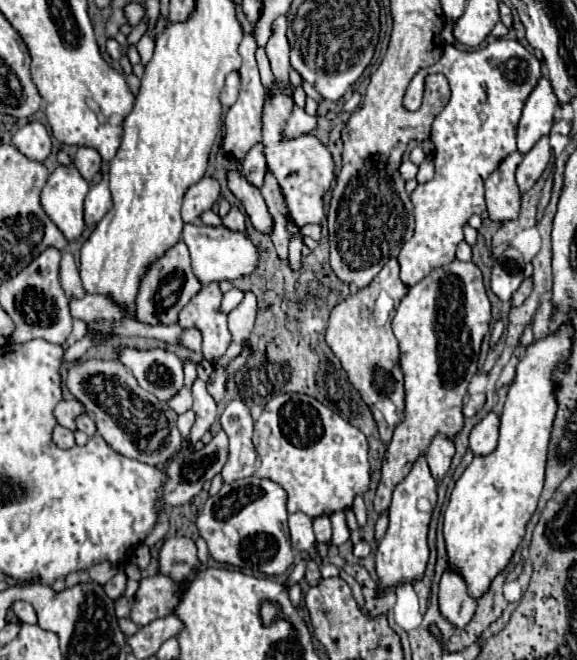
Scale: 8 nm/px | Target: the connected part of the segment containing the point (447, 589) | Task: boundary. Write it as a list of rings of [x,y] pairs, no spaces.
[[[446,569],[440,579],[440,613],[456,627],[464,627],[476,611],[476,599],[468,593],[468,585],[460,573]]]

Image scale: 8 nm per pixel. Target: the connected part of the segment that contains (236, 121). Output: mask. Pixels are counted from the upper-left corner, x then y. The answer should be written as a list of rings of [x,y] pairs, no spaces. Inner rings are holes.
[[[246,35],[244,41],[240,43],[240,55],[242,55],[242,67],[240,67],[240,95],[238,101],[228,109],[226,119],[224,119],[224,127],[226,127],[226,135],[224,135],[224,151],[232,161],[242,163],[244,155],[250,151],[252,145],[260,143],[260,109],[264,109],[264,101],[266,101],[266,91],[260,83],[260,73],[258,73],[258,63],[256,63],[256,39],[252,35]]]

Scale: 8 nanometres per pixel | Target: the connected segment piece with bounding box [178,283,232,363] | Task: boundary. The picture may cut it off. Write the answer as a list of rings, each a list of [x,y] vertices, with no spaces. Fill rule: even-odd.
[[[210,283],[190,299],[178,317],[180,327],[196,327],[202,331],[202,357],[210,363],[222,357],[232,341],[226,327],[226,315],[218,311],[220,301],[222,291],[218,289],[218,283]]]

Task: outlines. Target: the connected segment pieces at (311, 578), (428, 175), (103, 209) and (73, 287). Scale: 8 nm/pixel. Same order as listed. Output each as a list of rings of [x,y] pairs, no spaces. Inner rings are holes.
[[[310,559],[308,561],[305,577],[309,586],[314,586],[321,582],[322,577],[320,573],[320,568],[314,559]]]
[[[426,157],[424,163],[420,165],[420,171],[418,171],[418,175],[416,175],[416,181],[418,181],[418,183],[426,183],[426,181],[430,181],[432,177],[434,177],[434,161],[432,161],[432,157]]]
[[[103,162],[101,167],[102,181],[98,185],[90,185],[90,191],[84,201],[84,221],[88,227],[94,227],[112,207],[112,197],[110,197],[109,168]]]
[[[62,253],[60,283],[62,283],[62,287],[64,287],[64,291],[69,298],[81,299],[86,295],[80,279],[80,271],[76,267],[76,261],[74,261],[72,253]]]

